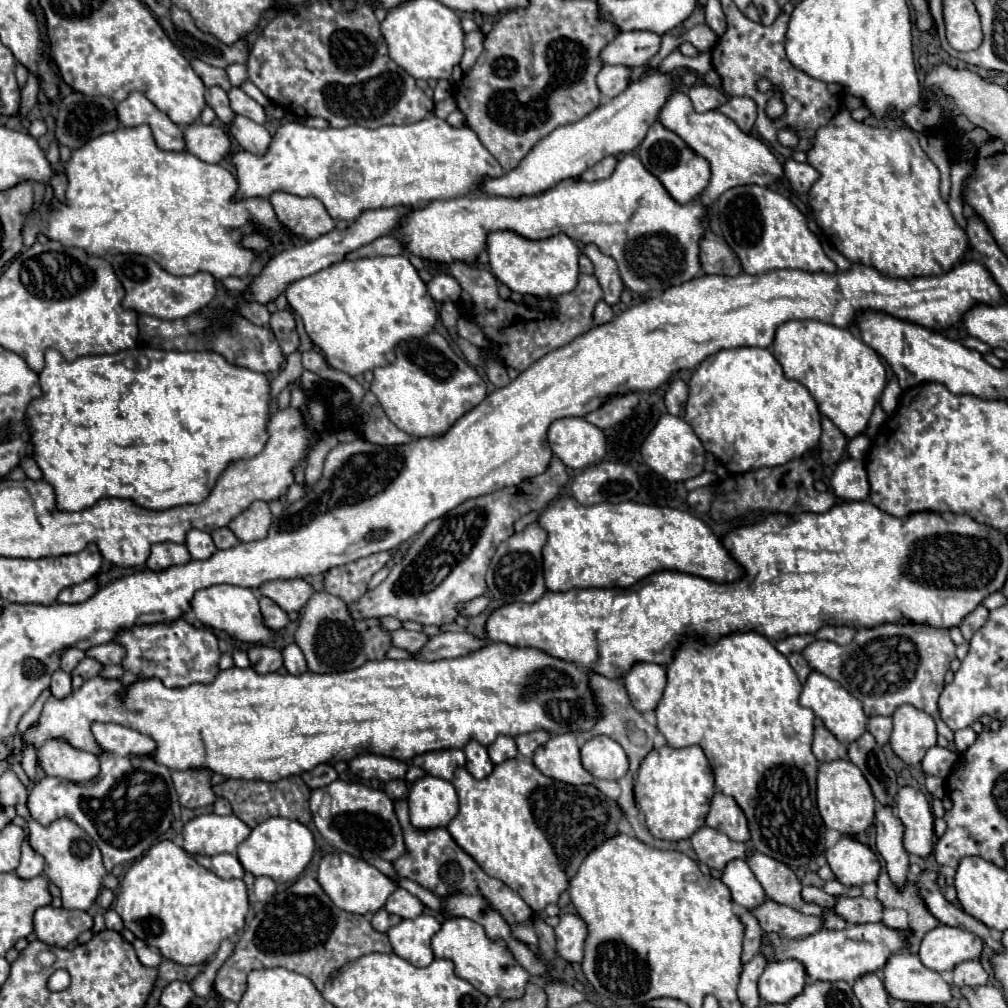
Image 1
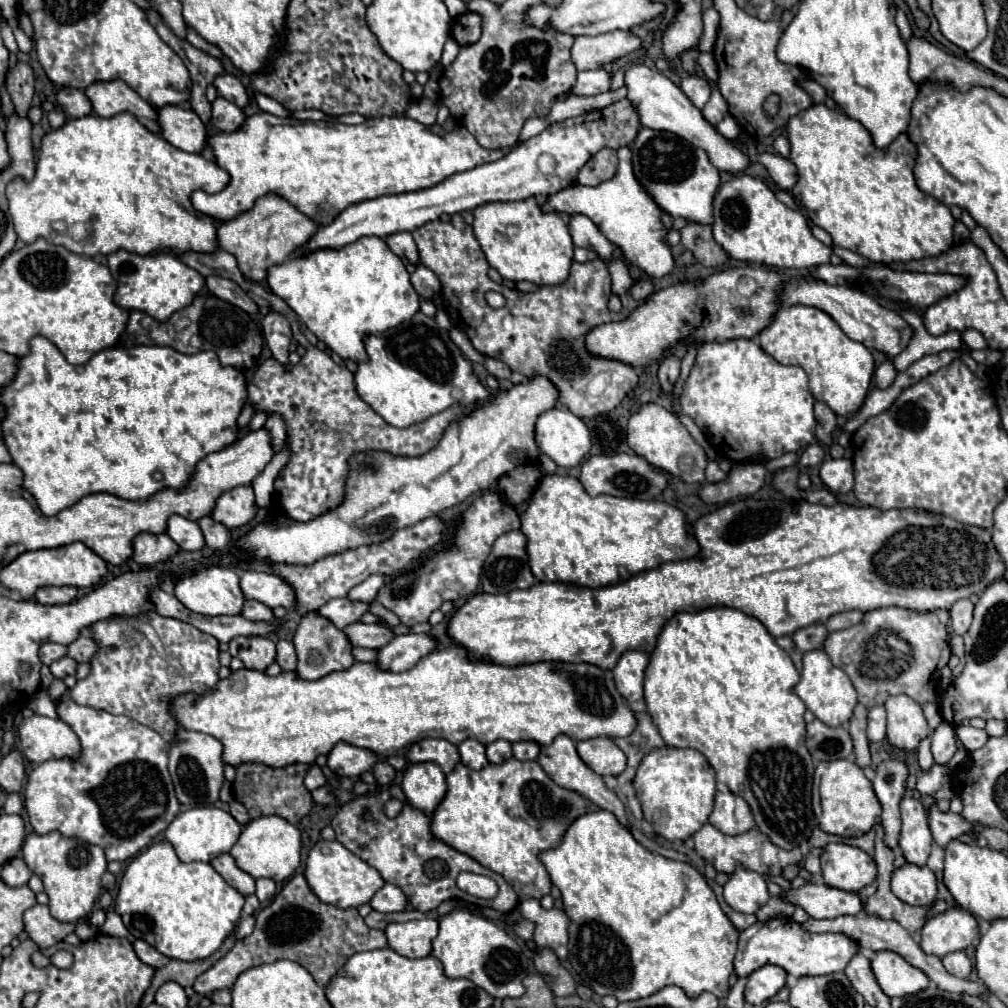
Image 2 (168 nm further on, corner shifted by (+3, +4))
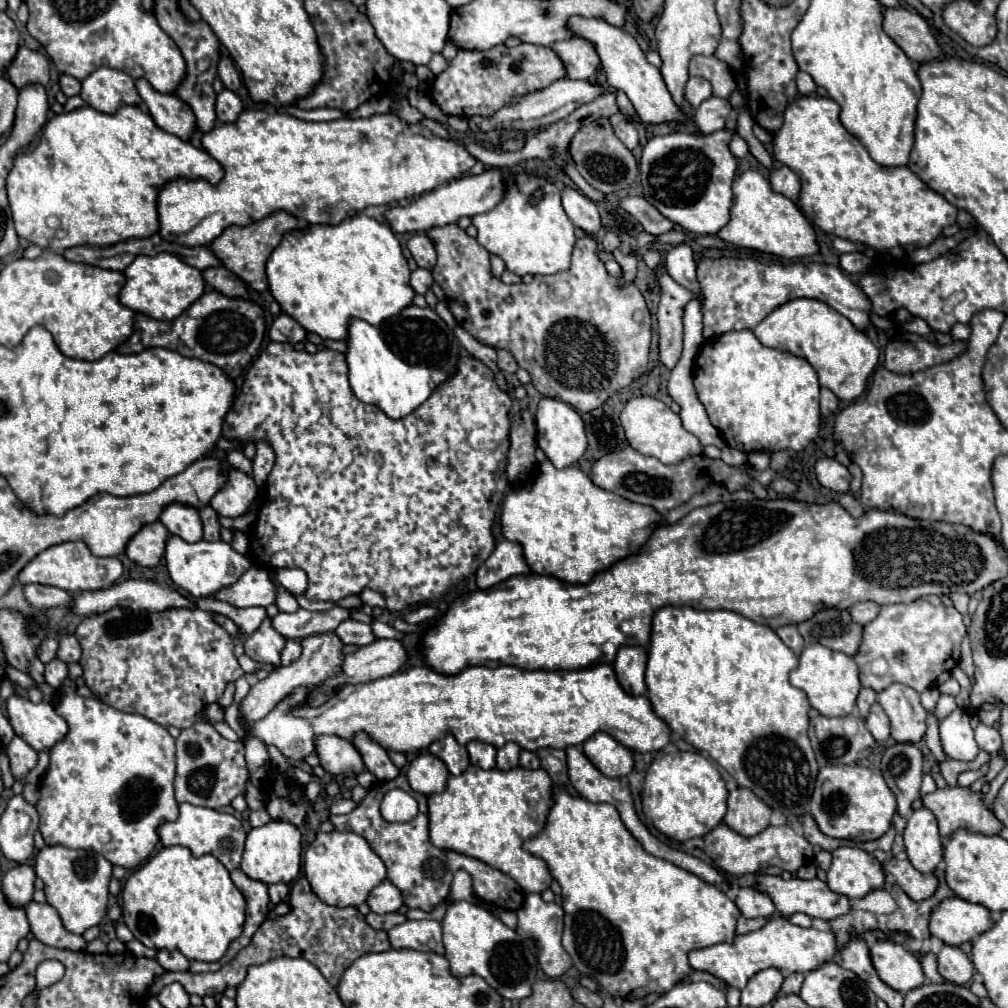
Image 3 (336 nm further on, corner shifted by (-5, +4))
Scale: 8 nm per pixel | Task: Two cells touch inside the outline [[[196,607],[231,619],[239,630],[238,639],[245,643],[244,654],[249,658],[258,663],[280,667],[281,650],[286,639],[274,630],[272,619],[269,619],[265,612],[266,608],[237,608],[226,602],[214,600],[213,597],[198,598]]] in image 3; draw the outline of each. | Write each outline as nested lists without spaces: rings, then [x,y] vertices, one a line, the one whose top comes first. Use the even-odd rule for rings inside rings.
[[[213,597],[198,598],[196,607],[204,611],[211,611],[214,615],[220,614],[231,619],[237,626],[237,630],[239,630],[238,639],[242,641],[249,639],[259,628],[261,622],[268,618],[265,612],[266,608],[237,608],[226,602],[214,600]]]
[[[265,618],[256,632],[244,641],[245,653],[249,658],[258,663],[267,663],[280,667],[281,650],[285,646],[286,639],[277,633],[272,626],[272,619]]]

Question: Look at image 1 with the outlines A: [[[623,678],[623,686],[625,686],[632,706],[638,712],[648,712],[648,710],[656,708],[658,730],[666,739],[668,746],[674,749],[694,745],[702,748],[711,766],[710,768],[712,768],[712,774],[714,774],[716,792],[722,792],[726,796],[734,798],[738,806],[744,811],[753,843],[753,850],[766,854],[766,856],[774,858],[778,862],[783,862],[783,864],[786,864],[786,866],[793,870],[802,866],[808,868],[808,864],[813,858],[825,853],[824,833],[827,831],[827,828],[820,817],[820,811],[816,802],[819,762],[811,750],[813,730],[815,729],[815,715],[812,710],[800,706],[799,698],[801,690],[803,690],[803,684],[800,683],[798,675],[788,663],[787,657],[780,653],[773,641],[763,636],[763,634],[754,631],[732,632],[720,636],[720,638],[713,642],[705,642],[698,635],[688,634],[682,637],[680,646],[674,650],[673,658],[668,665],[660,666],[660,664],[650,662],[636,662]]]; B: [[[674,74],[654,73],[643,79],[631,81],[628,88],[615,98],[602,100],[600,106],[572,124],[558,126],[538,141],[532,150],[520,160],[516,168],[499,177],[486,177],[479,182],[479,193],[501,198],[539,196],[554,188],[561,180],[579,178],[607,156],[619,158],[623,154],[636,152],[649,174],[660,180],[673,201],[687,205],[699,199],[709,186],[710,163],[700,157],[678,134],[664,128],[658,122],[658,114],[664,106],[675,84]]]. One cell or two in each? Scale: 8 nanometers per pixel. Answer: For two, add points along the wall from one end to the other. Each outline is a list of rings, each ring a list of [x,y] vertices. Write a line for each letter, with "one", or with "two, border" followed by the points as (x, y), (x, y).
A: two, border (665, 666), (665, 682), (660, 698), (655, 705), (656, 707)
B: two, border (657, 121), (647, 130), (636, 151)

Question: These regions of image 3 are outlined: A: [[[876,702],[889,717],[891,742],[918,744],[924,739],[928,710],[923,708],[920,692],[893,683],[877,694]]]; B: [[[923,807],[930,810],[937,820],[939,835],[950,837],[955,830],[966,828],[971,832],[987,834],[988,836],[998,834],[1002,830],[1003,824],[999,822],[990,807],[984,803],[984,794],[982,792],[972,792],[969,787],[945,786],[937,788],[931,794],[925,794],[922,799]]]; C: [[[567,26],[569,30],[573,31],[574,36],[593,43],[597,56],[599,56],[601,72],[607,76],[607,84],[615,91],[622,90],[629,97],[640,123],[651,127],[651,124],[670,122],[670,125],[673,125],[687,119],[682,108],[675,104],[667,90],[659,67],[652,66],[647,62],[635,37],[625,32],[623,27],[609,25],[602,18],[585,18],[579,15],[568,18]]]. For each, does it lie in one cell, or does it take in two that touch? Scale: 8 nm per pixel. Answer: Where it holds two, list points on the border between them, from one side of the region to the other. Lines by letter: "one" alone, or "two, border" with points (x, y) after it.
A: one
B: one
C: one

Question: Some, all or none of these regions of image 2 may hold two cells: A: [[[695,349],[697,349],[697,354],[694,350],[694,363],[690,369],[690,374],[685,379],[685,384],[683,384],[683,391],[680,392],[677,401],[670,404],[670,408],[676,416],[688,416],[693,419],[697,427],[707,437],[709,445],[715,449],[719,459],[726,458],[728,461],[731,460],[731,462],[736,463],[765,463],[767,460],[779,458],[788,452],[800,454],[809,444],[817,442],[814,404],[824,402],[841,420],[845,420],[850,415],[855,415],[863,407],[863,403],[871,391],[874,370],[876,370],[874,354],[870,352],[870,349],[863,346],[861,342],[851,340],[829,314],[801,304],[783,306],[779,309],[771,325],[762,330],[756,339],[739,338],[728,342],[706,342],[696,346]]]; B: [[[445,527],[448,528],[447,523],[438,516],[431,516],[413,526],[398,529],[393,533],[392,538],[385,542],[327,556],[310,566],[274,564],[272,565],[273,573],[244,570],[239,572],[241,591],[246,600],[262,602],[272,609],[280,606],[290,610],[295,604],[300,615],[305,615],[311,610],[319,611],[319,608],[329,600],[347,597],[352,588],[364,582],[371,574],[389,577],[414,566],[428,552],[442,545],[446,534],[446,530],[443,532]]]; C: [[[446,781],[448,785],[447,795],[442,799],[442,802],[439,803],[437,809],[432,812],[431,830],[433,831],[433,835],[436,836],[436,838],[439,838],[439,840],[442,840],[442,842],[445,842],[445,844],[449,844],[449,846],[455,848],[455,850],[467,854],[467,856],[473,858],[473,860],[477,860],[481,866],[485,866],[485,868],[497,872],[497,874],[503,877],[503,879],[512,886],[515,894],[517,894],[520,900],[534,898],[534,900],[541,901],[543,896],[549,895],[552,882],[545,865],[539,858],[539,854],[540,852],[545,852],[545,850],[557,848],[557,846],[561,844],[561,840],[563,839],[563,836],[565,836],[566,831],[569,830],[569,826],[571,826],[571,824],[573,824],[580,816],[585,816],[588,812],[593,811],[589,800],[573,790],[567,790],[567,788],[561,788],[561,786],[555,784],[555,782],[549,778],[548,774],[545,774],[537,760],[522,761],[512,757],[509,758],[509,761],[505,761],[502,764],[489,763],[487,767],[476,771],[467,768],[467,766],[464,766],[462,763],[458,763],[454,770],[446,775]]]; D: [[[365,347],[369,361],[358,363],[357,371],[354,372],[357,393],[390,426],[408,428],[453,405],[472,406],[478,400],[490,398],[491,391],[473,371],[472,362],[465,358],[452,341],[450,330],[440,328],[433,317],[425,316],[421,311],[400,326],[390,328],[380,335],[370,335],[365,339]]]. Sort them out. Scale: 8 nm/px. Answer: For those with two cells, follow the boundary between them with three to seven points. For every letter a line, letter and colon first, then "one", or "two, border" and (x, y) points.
A: two, border (757, 338), (760, 347), (779, 362), (798, 365), (805, 372), (808, 389), (816, 401)
B: two, border (273, 572), (280, 575), (293, 589), (295, 603)
C: one
D: one

